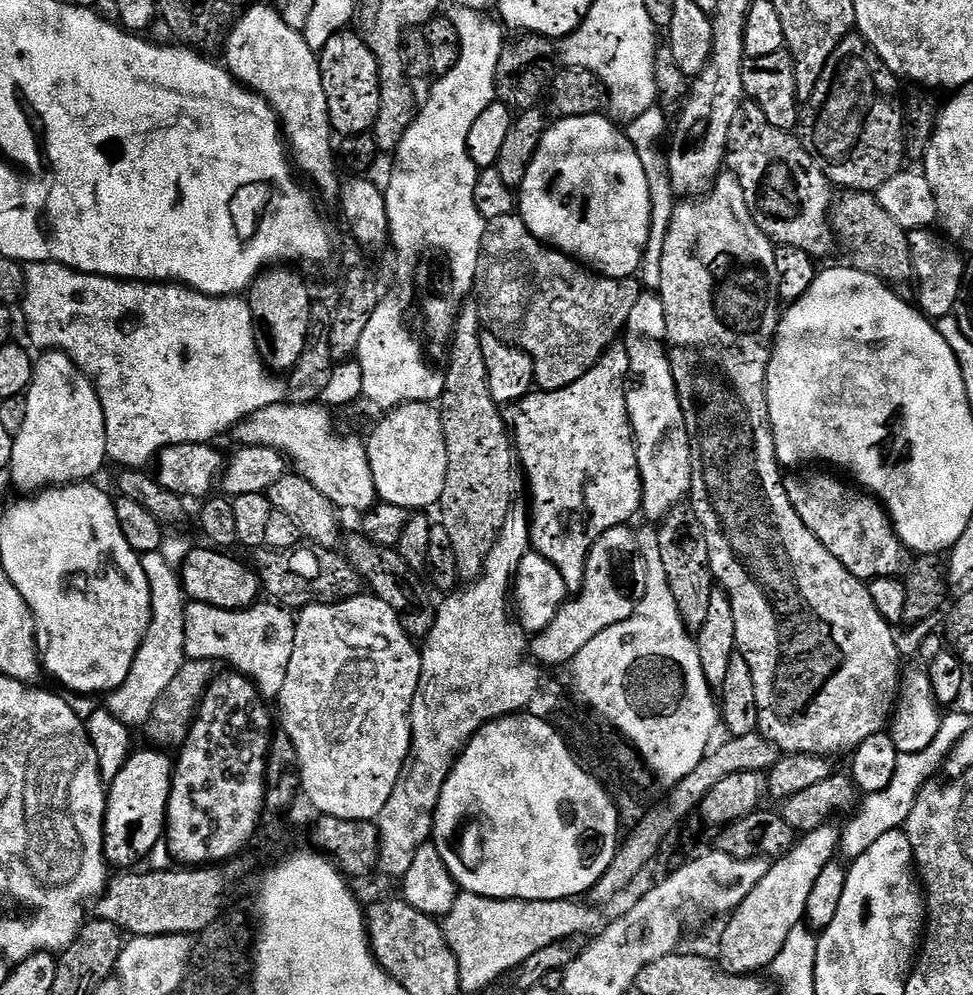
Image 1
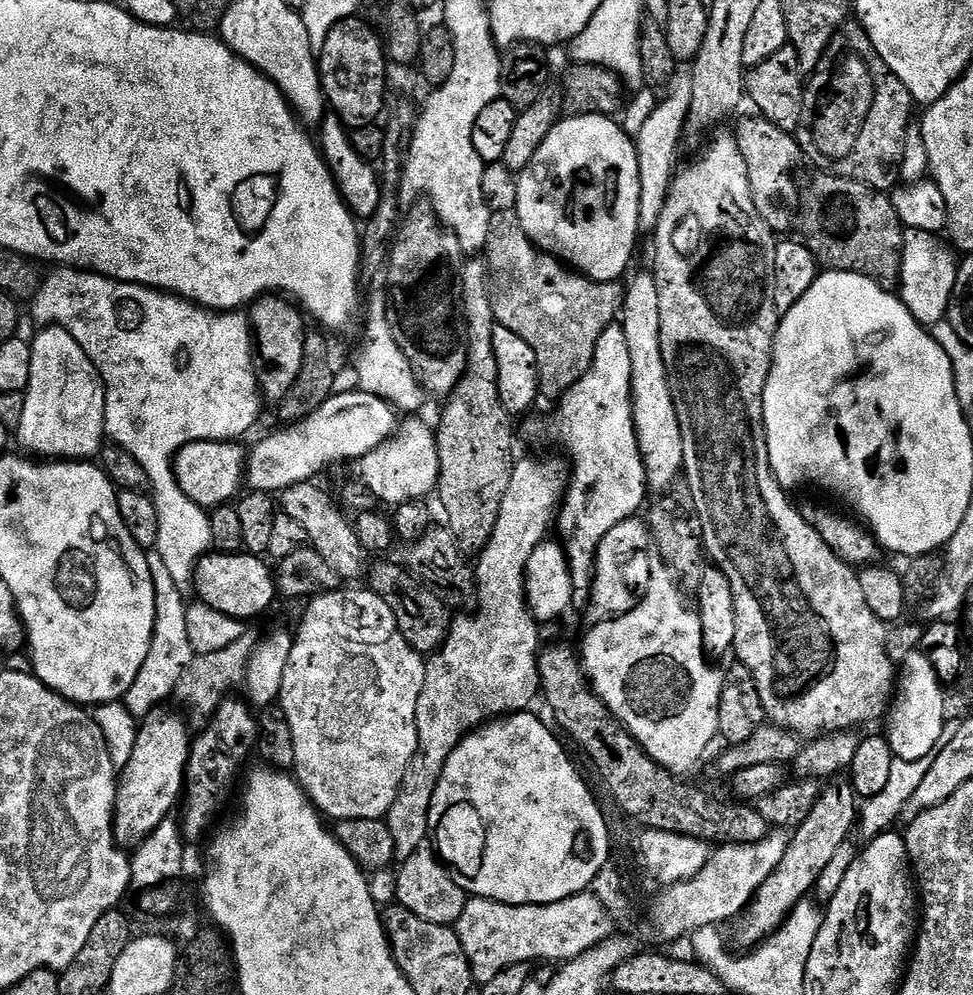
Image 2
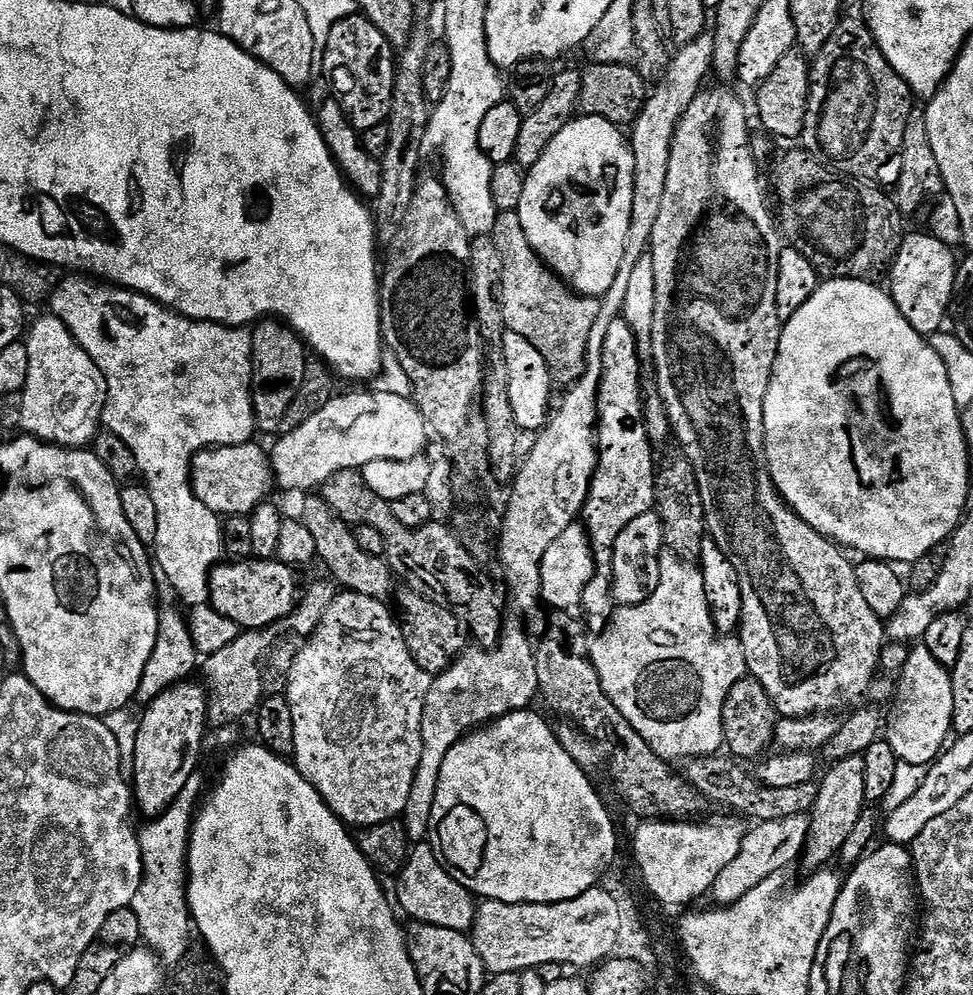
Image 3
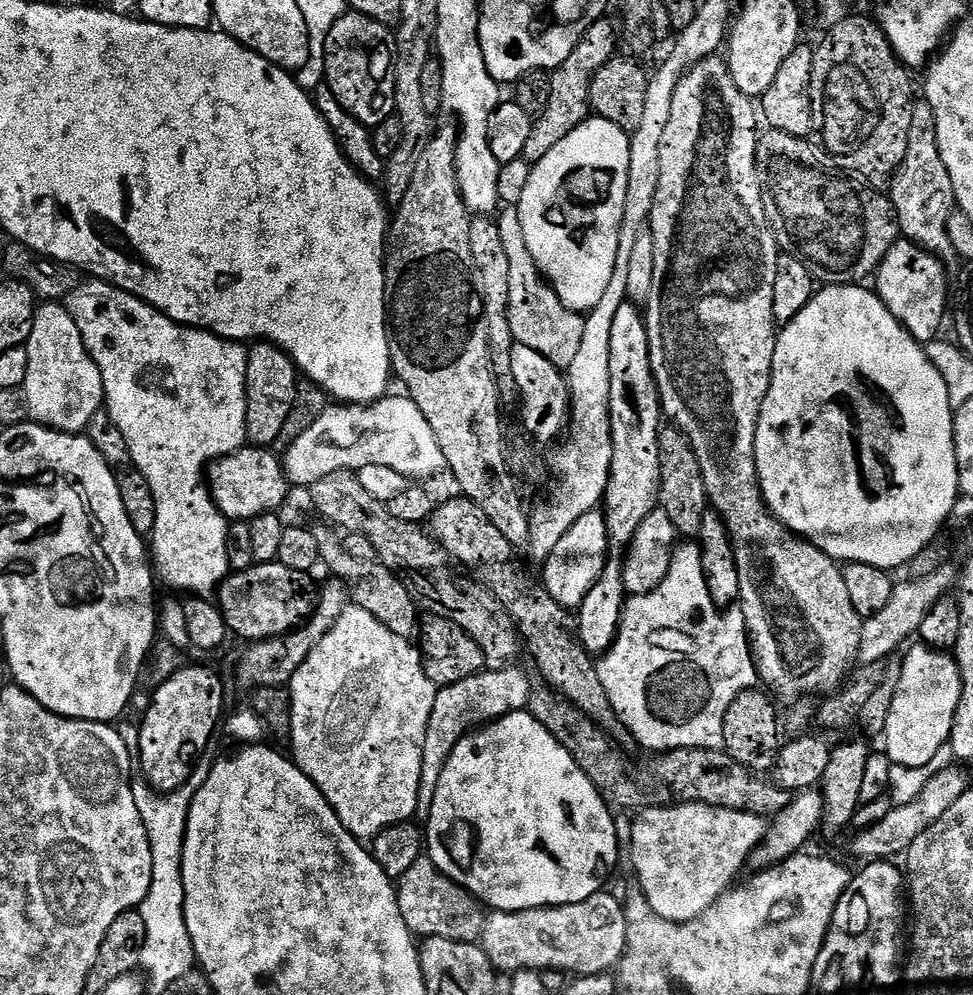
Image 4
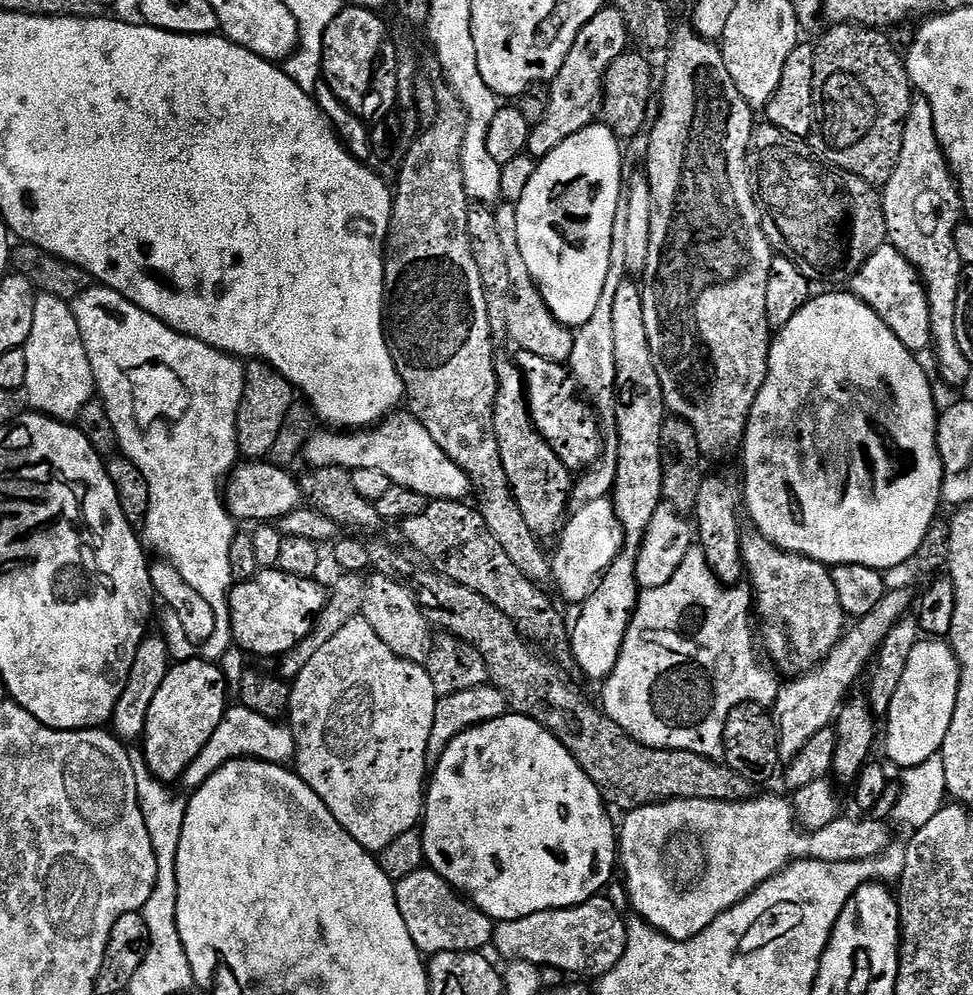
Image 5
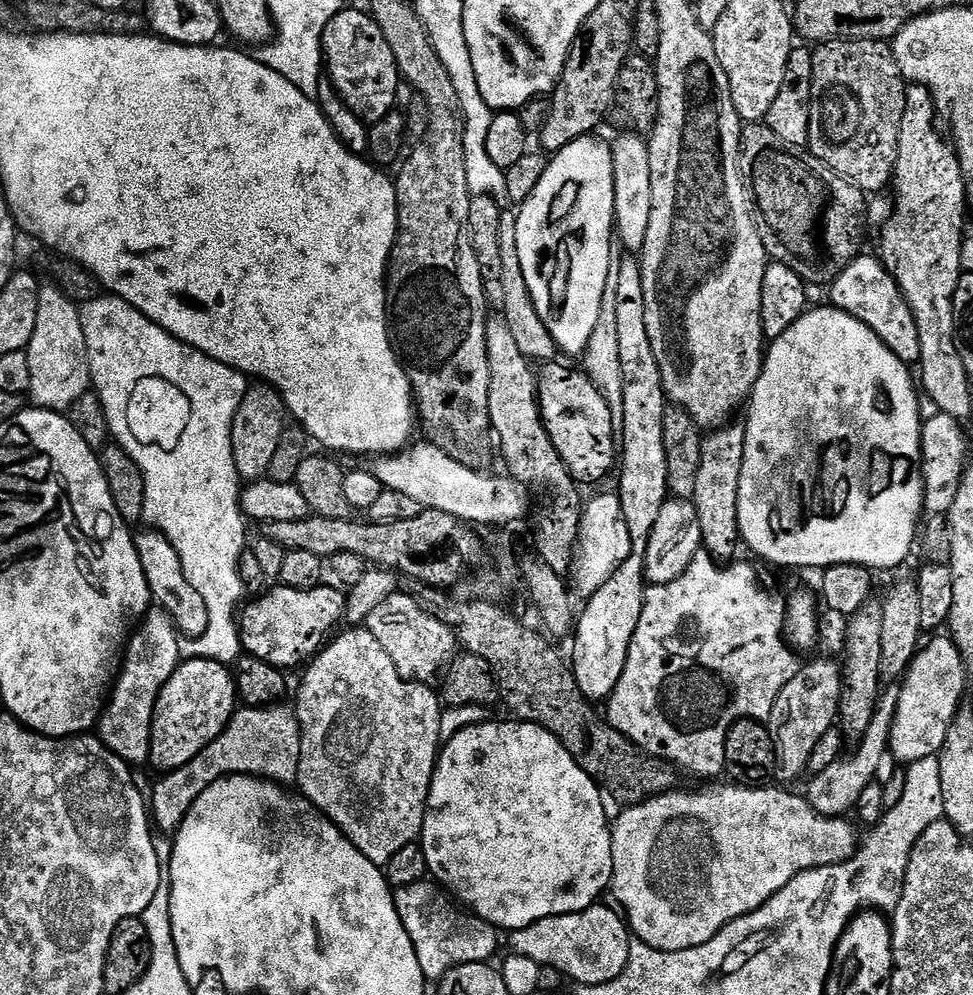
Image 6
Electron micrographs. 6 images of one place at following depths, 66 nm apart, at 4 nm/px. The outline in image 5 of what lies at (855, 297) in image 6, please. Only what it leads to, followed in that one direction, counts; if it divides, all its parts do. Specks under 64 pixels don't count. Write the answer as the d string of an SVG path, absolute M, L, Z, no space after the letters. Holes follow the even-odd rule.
M881 244L879 250L851 279L851 291L880 315L882 322L886 322L886 326L894 330L894 334L910 351L919 354L933 343L928 290L920 278L919 271L912 267L911 260L898 251L895 244Z

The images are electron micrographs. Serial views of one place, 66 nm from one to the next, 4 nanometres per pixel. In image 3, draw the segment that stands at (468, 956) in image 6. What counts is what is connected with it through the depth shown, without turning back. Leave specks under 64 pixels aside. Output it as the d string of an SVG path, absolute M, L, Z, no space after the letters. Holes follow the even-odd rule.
M416 842L411 845L408 860L398 873L396 896L404 912L417 924L442 926L446 930L467 933L472 927L478 907L471 892L466 891L454 878L450 878L440 857L434 854L431 844Z

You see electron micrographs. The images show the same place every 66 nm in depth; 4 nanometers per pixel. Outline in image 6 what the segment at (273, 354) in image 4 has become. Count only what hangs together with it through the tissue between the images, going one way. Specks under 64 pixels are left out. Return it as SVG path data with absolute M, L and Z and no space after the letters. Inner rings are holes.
M256 382L249 387L248 393L238 406L232 423L232 453L234 466L241 481L262 480L268 476L270 461L278 450L278 442L286 427L286 409L284 399L277 388L267 382Z

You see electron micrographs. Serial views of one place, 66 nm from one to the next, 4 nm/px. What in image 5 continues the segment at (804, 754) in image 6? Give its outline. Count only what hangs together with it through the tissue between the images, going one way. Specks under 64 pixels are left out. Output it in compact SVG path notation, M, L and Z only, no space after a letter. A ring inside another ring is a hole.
M885 591L882 602L870 610L870 614L859 617L856 624L845 631L839 644L821 664L816 665L813 672L804 676L795 677L791 682L785 683L776 695L774 705L774 719L776 733L780 743L780 759L791 762L799 754L802 746L818 734L818 730L829 727L834 717L839 713L843 703L853 691L852 683L864 672L864 666L880 651L880 643L894 630L894 626L905 615L908 608L908 596L904 592Z

